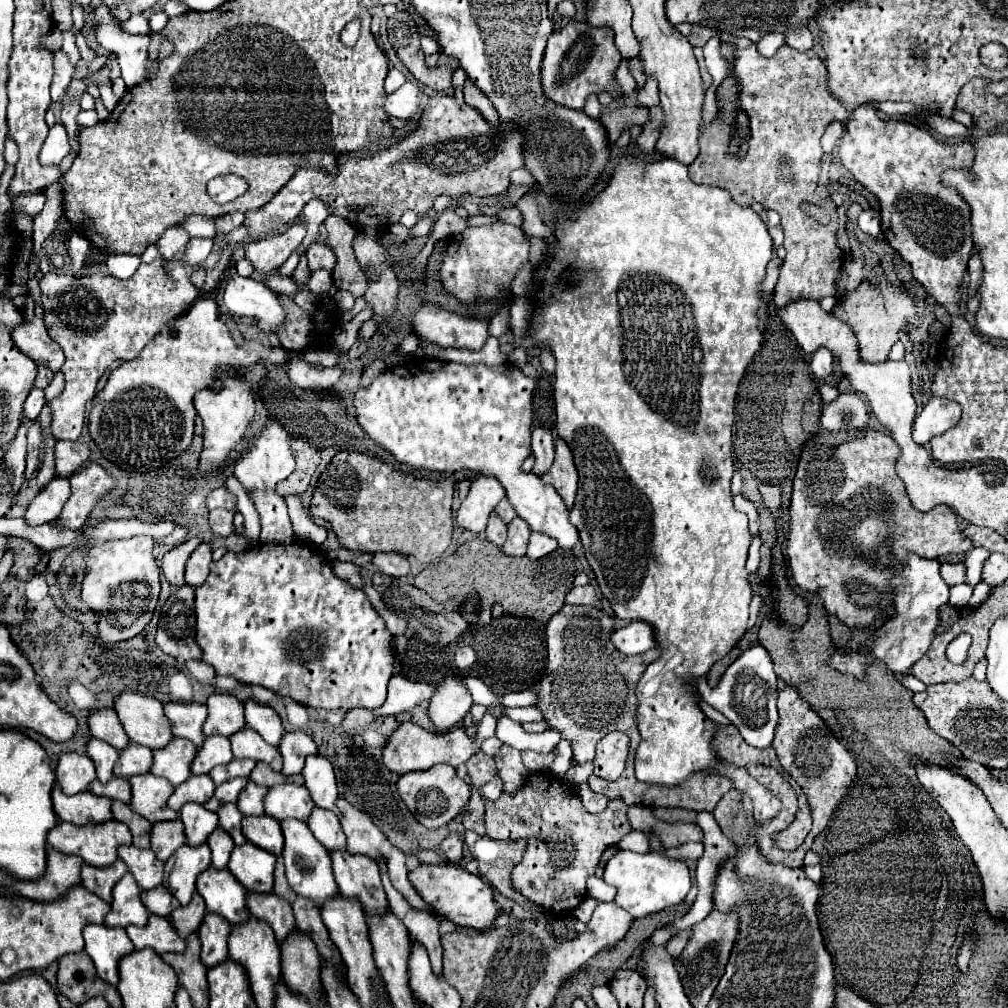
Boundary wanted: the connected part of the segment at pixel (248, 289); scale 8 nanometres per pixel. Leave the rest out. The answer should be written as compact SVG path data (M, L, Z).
M238 273L226 281L224 303L232 313L254 319L258 329L266 335L274 333L276 327L280 327L286 319L286 311L278 301L278 293L268 289L266 283L252 277L244 279Z

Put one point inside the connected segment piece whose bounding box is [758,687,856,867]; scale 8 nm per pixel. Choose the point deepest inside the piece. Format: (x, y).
(814, 758)

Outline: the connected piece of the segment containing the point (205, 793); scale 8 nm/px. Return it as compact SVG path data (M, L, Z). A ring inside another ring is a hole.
M192 775L186 779L186 783L182 783L174 789L174 793L168 799L168 805L170 805L170 809L180 811L182 805L188 801L206 803L212 797L214 789L216 789L216 785L208 775Z

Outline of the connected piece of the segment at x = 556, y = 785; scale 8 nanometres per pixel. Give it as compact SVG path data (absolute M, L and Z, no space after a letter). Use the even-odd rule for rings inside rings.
M532 775L526 785L522 785L514 795L502 793L496 801L486 803L486 835L492 839L504 839L504 841L518 841L526 839L526 851L522 855L522 861L514 867L514 873L510 879L514 881L514 889L518 889L526 899L544 905L550 909L550 903L554 903L554 909L558 915L570 913L570 905L578 905L584 899L586 893L586 877L594 875L598 861L606 847L618 843L628 831L632 831L628 819L626 819L626 807L620 797L610 799L608 807L600 813L588 813L576 793L572 793L566 785L560 783L556 777L548 775Z

